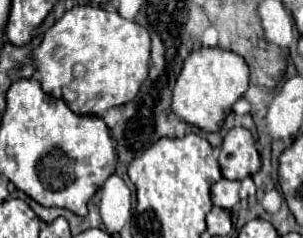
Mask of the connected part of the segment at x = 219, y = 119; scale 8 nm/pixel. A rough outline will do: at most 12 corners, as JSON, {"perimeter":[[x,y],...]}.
{"perimeter":[[198,48],[172,90],[172,112],[218,132],[248,88],[242,56]]}

